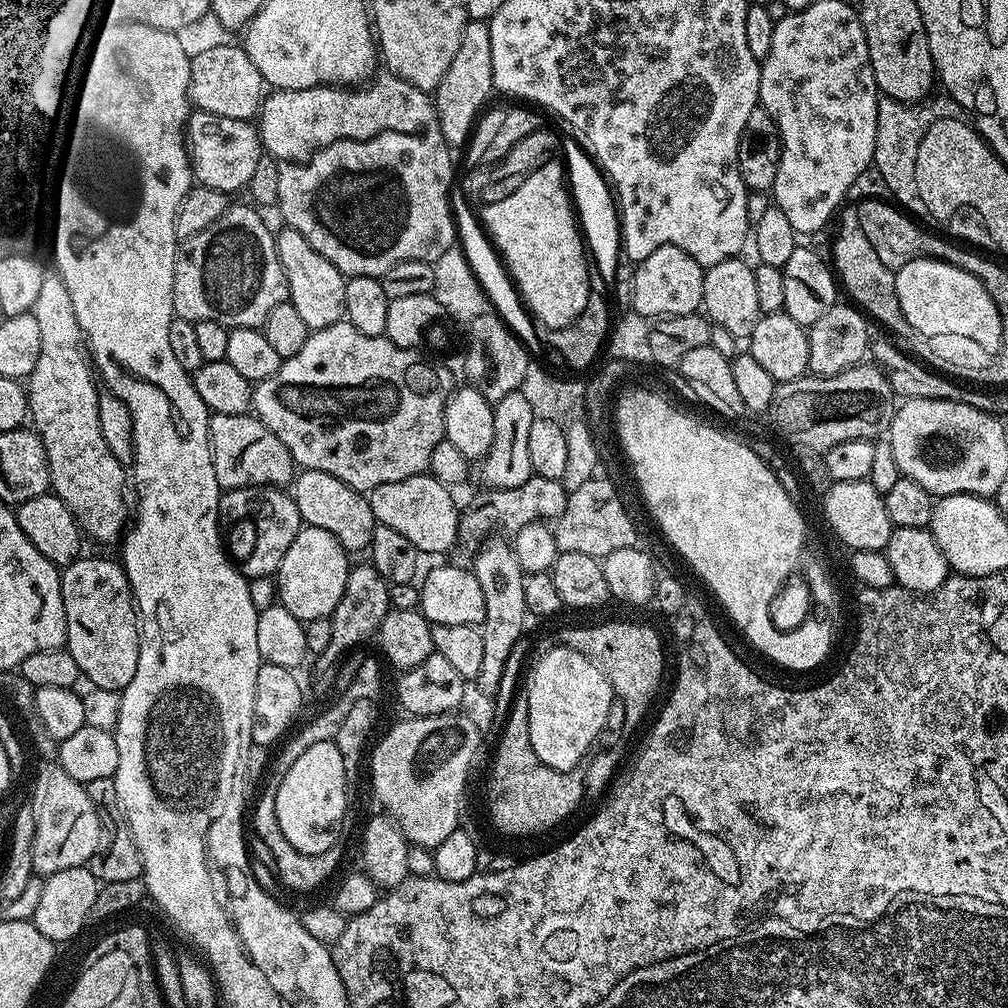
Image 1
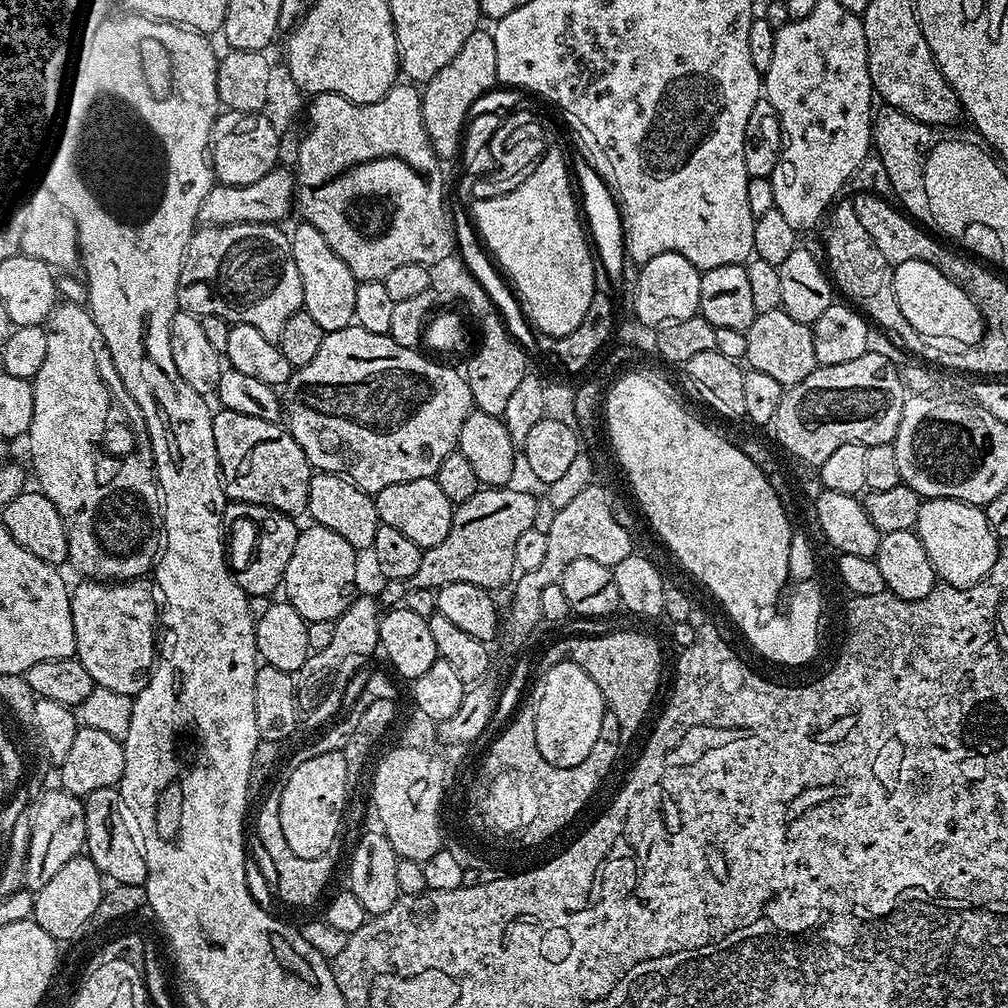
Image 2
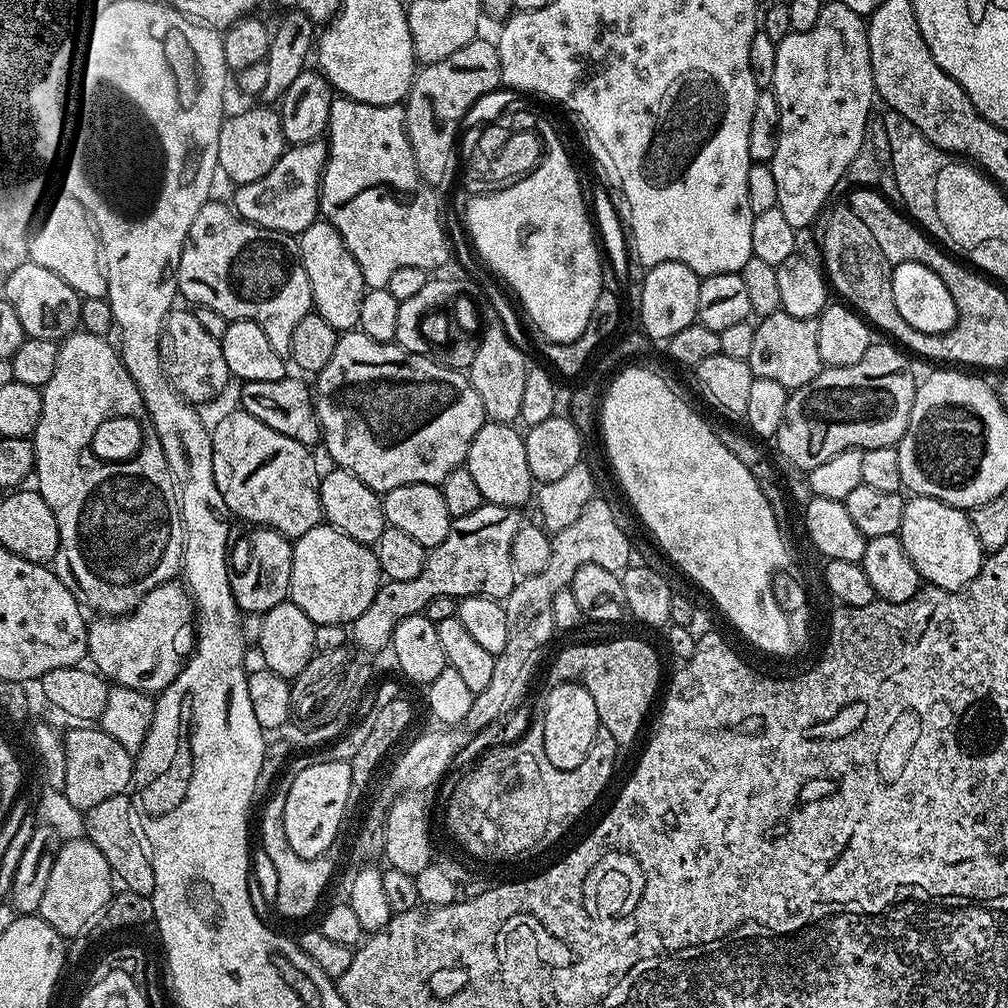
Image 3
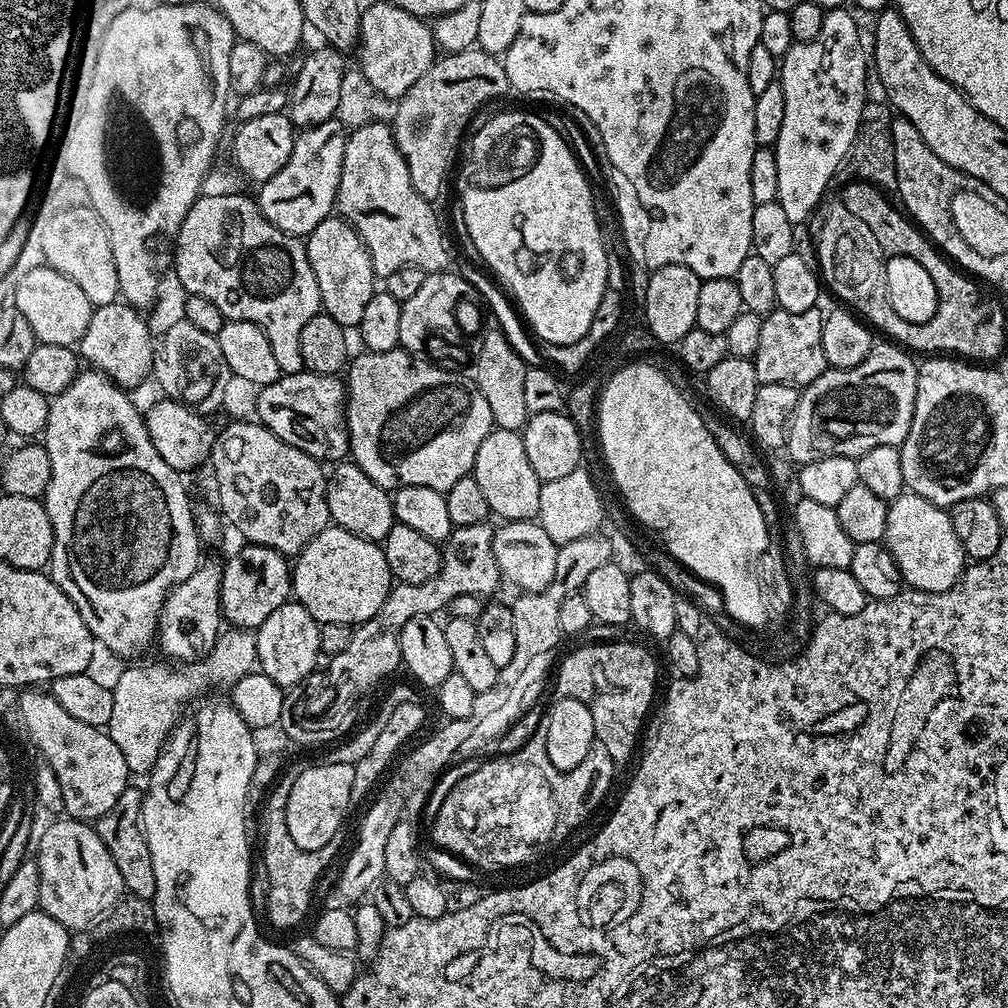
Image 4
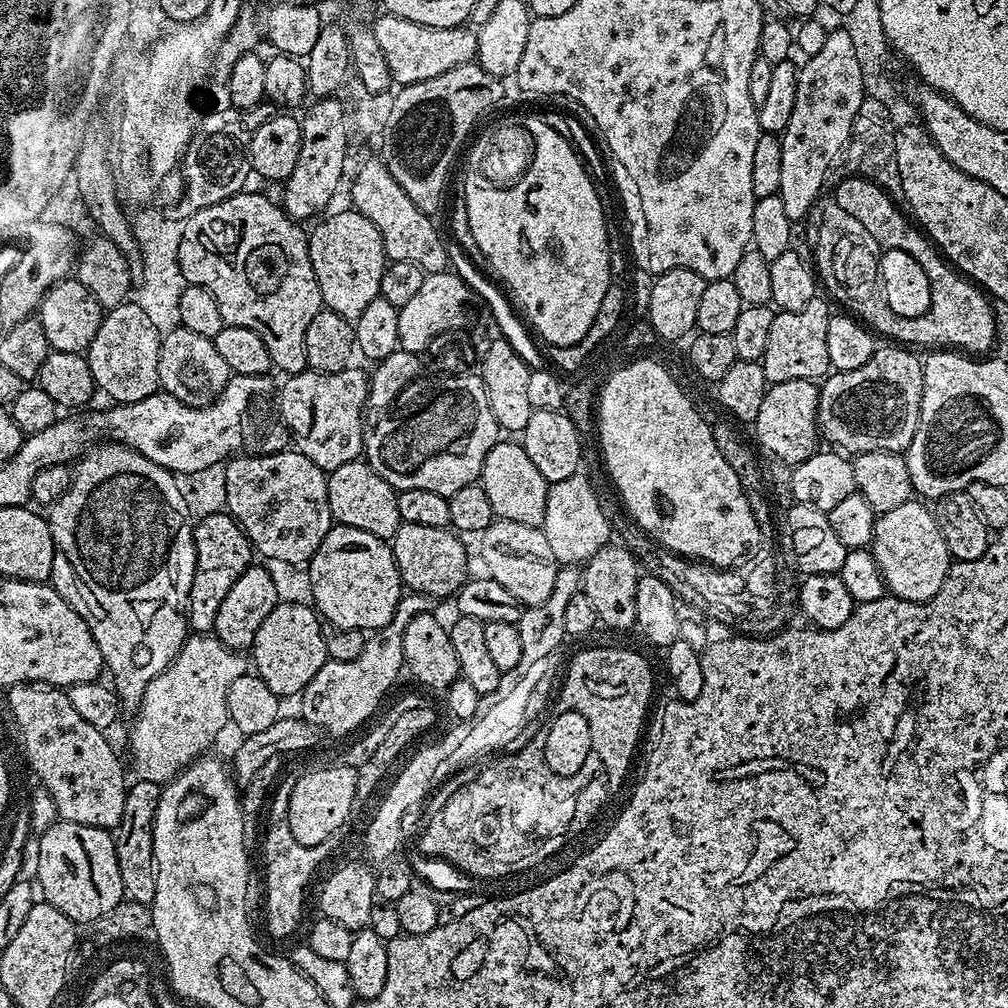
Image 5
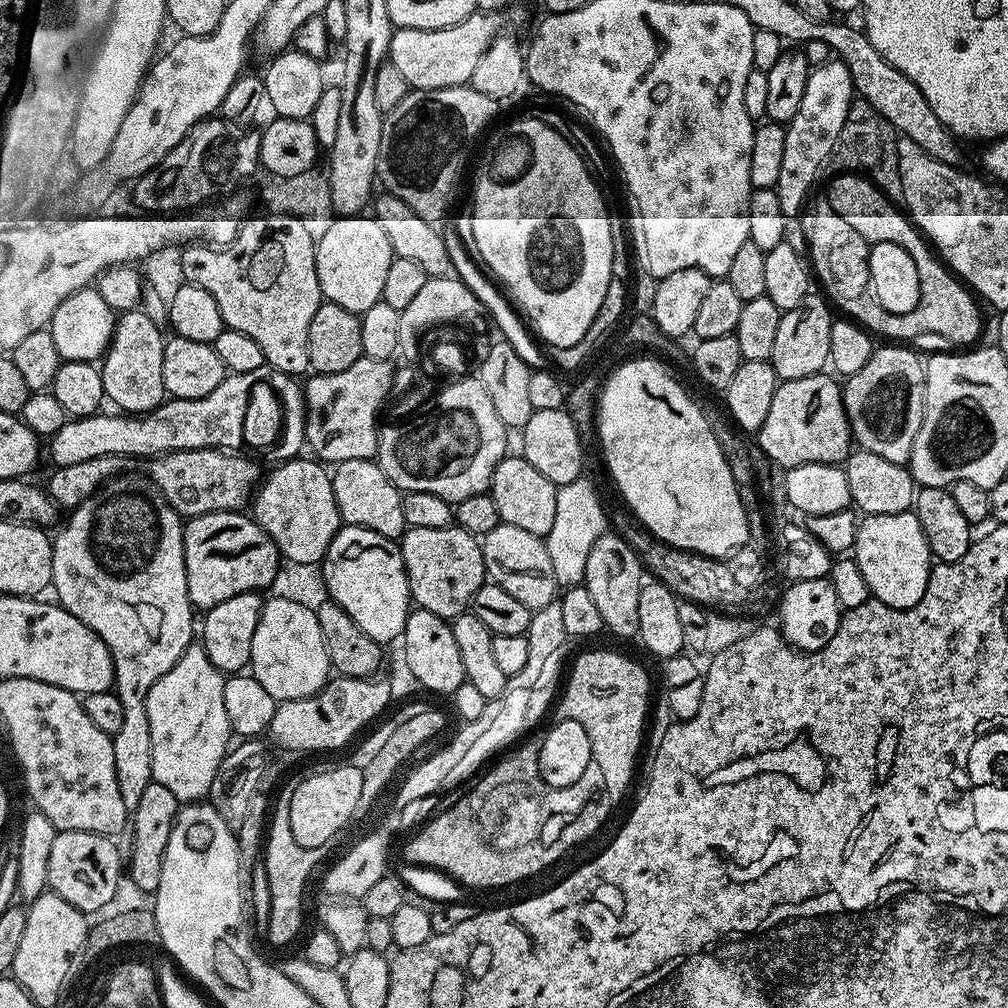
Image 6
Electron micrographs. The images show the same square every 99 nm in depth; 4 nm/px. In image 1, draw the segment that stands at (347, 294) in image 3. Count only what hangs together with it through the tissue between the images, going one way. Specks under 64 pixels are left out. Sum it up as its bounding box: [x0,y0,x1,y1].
[275,226,346,330]

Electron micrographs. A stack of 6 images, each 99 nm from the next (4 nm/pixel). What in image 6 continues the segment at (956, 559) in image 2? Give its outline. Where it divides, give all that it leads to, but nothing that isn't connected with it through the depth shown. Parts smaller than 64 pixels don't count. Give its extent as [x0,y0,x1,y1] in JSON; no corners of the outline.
[854,511,934,610]

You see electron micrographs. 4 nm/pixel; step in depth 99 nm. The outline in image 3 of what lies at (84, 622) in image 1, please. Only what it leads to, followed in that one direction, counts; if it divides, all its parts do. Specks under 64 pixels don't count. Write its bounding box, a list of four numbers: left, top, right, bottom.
[87,582,194,692]

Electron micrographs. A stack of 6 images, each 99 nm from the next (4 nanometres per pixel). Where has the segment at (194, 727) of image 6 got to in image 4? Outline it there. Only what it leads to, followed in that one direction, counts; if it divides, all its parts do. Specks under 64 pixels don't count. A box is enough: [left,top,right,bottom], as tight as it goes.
[106,627,257,773]

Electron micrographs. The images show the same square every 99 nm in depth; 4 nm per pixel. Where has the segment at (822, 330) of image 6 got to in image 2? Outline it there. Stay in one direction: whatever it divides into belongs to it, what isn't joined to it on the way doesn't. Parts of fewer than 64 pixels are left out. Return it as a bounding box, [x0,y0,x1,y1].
[744,307,818,386]

